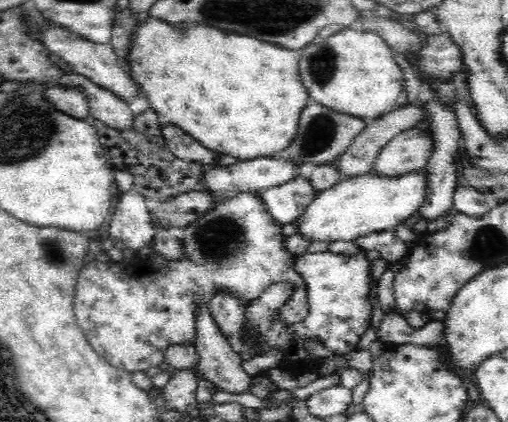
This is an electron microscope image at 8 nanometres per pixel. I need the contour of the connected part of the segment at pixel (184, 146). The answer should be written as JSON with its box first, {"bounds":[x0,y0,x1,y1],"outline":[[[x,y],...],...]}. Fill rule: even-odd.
{"bounds":[161,125,220,167],"outline":[[[176,125],[161,126],[161,133],[172,154],[182,160],[197,162],[210,167],[219,158],[220,153],[218,151],[210,150]]]}

